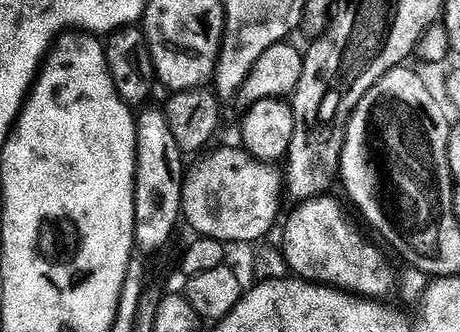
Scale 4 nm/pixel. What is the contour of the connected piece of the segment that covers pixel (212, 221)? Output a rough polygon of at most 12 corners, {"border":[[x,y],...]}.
{"border":[[244,147],[206,152],[184,224],[216,241],[273,229],[283,173]]}

